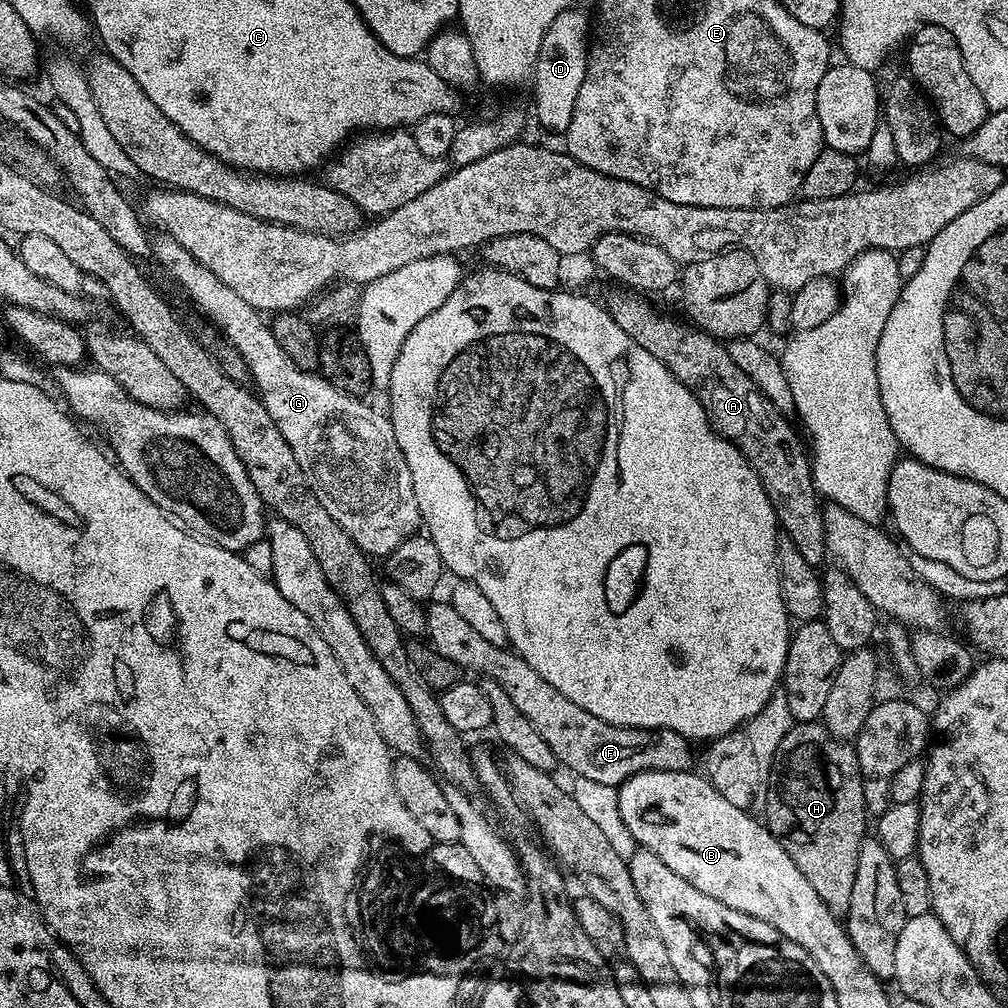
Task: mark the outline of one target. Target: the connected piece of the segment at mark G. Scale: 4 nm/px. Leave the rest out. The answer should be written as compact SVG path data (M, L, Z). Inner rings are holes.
M163 234L151 237L152 260L160 263L168 271L172 280L180 283L180 288L224 331L231 347L244 359L248 367L248 375L255 391L264 404L264 409L274 418L274 426L282 430L282 438L286 438L286 446L294 450L294 458L298 458L298 466L302 466L302 474L310 486L312 493L326 506L330 518L350 534L350 538L369 557L387 558L406 538L417 535L422 521L418 510L418 498L414 498L414 478L410 478L410 466L406 466L406 458L402 458L402 450L398 446L398 438L394 438L394 426L391 419L383 411L375 412L363 399L347 396L339 392L334 385L316 372L301 372L294 362L278 346L269 321L265 319L259 308L250 306L250 302L242 302L222 278L210 274L206 266L188 250L178 246L174 238Z

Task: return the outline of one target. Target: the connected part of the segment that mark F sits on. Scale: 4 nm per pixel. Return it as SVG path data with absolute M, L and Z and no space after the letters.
M432 602L426 608L426 640L433 650L442 654L442 658L450 658L462 670L473 668L481 672L481 677L498 682L502 690L506 690L510 702L522 710L526 717L542 734L546 746L554 750L557 761L564 764L572 774L595 782L619 786L634 774L650 770L670 770L682 772L693 767L693 745L681 732L669 728L623 728L610 722L602 722L602 718L594 718L594 714L582 710L582 706L570 702L566 694L562 694L534 666L530 666L511 647L499 648L480 637L460 615L454 610L451 602L436 604Z

